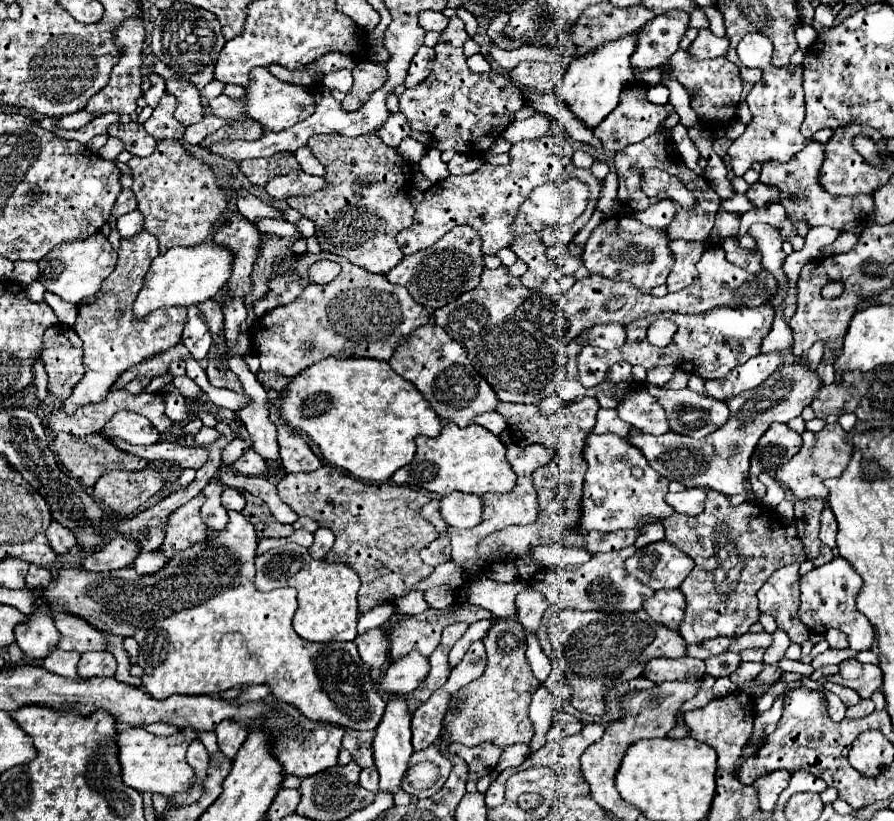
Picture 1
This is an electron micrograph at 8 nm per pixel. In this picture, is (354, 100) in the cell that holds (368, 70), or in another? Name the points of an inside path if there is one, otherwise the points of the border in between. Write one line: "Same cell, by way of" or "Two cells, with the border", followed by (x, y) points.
Same cell, by way of (360, 84)

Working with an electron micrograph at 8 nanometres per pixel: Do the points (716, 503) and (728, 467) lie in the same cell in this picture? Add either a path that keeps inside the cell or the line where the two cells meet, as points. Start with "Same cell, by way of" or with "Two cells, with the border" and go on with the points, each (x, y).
Two cells, with the border (708, 490), (718, 491), (723, 495), (730, 496)

